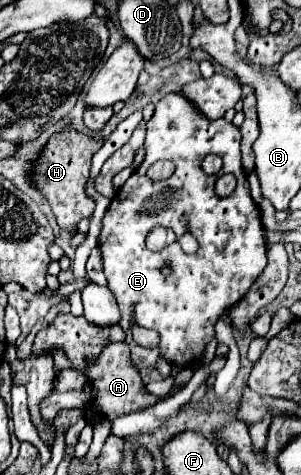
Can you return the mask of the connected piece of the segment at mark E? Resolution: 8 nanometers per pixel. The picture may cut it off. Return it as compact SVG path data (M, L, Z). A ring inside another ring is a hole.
M170 93L156 103L154 117L148 121L144 149L146 149L144 163L118 189L118 193L114 195L104 219L102 219L102 233L100 233L98 247L102 251L104 273L108 279L108 289L114 293L114 297L120 305L120 311L122 311L120 325L126 331L126 343L132 349L134 365L138 369L156 367L156 359L160 355L164 355L172 365L196 367L202 359L206 343L214 339L214 323L218 321L220 313L234 307L246 295L248 287L258 279L258 275L266 267L266 247L264 245L268 245L268 243L266 243L264 227L260 221L260 209L254 205L254 201L250 197L248 181L246 181L246 175L244 175L244 169L240 163L240 129L224 119L208 121L204 115L198 113L198 109L184 95ZM208 153L216 153L224 161L222 171L216 175L206 175L200 169L200 161ZM158 159L172 159L176 163L176 171L170 179L154 183L146 177L146 171ZM224 173L232 173L236 177L238 185L230 197L220 199L214 193L214 183ZM154 225L170 227L176 231L178 237L182 237L186 231L190 231L198 241L198 251L194 255L188 255L182 251L178 241L164 247L158 253L148 251L144 245L144 239ZM162 263L168 263L172 267L170 275L162 275ZM132 317L134 317L136 325L140 325L144 329L153 329L158 333L160 337L158 347L148 349L148 347L142 347L132 341L132 333L130 332Z

